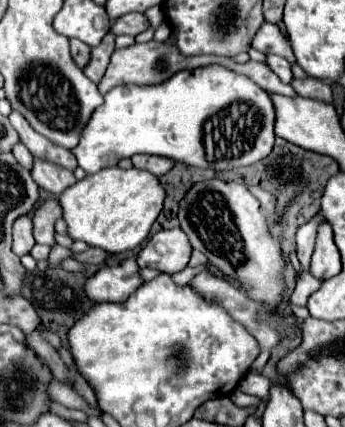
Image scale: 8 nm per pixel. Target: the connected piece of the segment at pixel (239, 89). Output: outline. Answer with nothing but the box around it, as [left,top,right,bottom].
[71,65,275,173]

